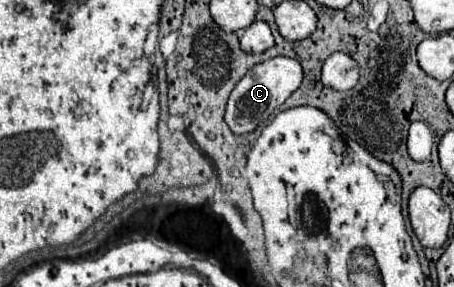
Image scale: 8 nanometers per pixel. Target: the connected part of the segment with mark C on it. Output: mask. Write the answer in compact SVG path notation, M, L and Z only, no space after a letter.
M276 56L270 58L262 64L256 64L230 92L228 104L226 104L226 124L230 126L230 130L240 136L240 134L248 134L254 132L260 124L264 124L272 112L286 102L286 98L298 90L302 84L302 66L298 60L294 58L286 58L286 56Z

